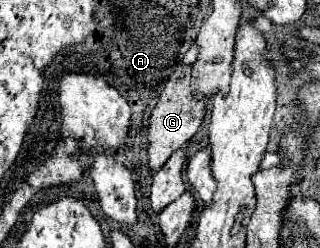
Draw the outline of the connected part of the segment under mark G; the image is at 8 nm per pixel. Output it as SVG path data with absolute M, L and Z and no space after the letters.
M184 65L176 67L176 71L170 75L170 79L166 81L166 85L160 93L156 107L150 113L150 119L148 119L148 167L154 173L170 159L170 155L176 149L184 147L194 137L198 127L202 125L204 103L196 101L192 95L190 71L192 71L192 67L184 67Z

